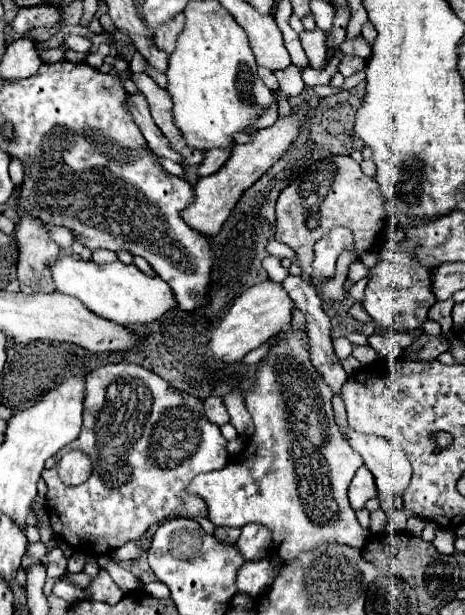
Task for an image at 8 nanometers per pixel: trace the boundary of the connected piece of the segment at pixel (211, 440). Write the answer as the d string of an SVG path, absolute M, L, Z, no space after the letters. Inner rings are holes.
M105 364L85 376L85 400L83 400L83 428L77 440L67 444L57 458L65 452L81 450L93 462L93 472L87 482L66 486L57 468L43 470L43 480L49 486L47 504L57 512L49 512L53 532L87 556L101 556L121 548L127 540L137 540L151 524L165 520L167 516L179 518L207 518L207 506L203 500L185 492L189 480L201 472L221 470L229 462L225 450L227 440L221 436L219 426L205 418L203 404L185 392L171 388L157 374L137 364Z

